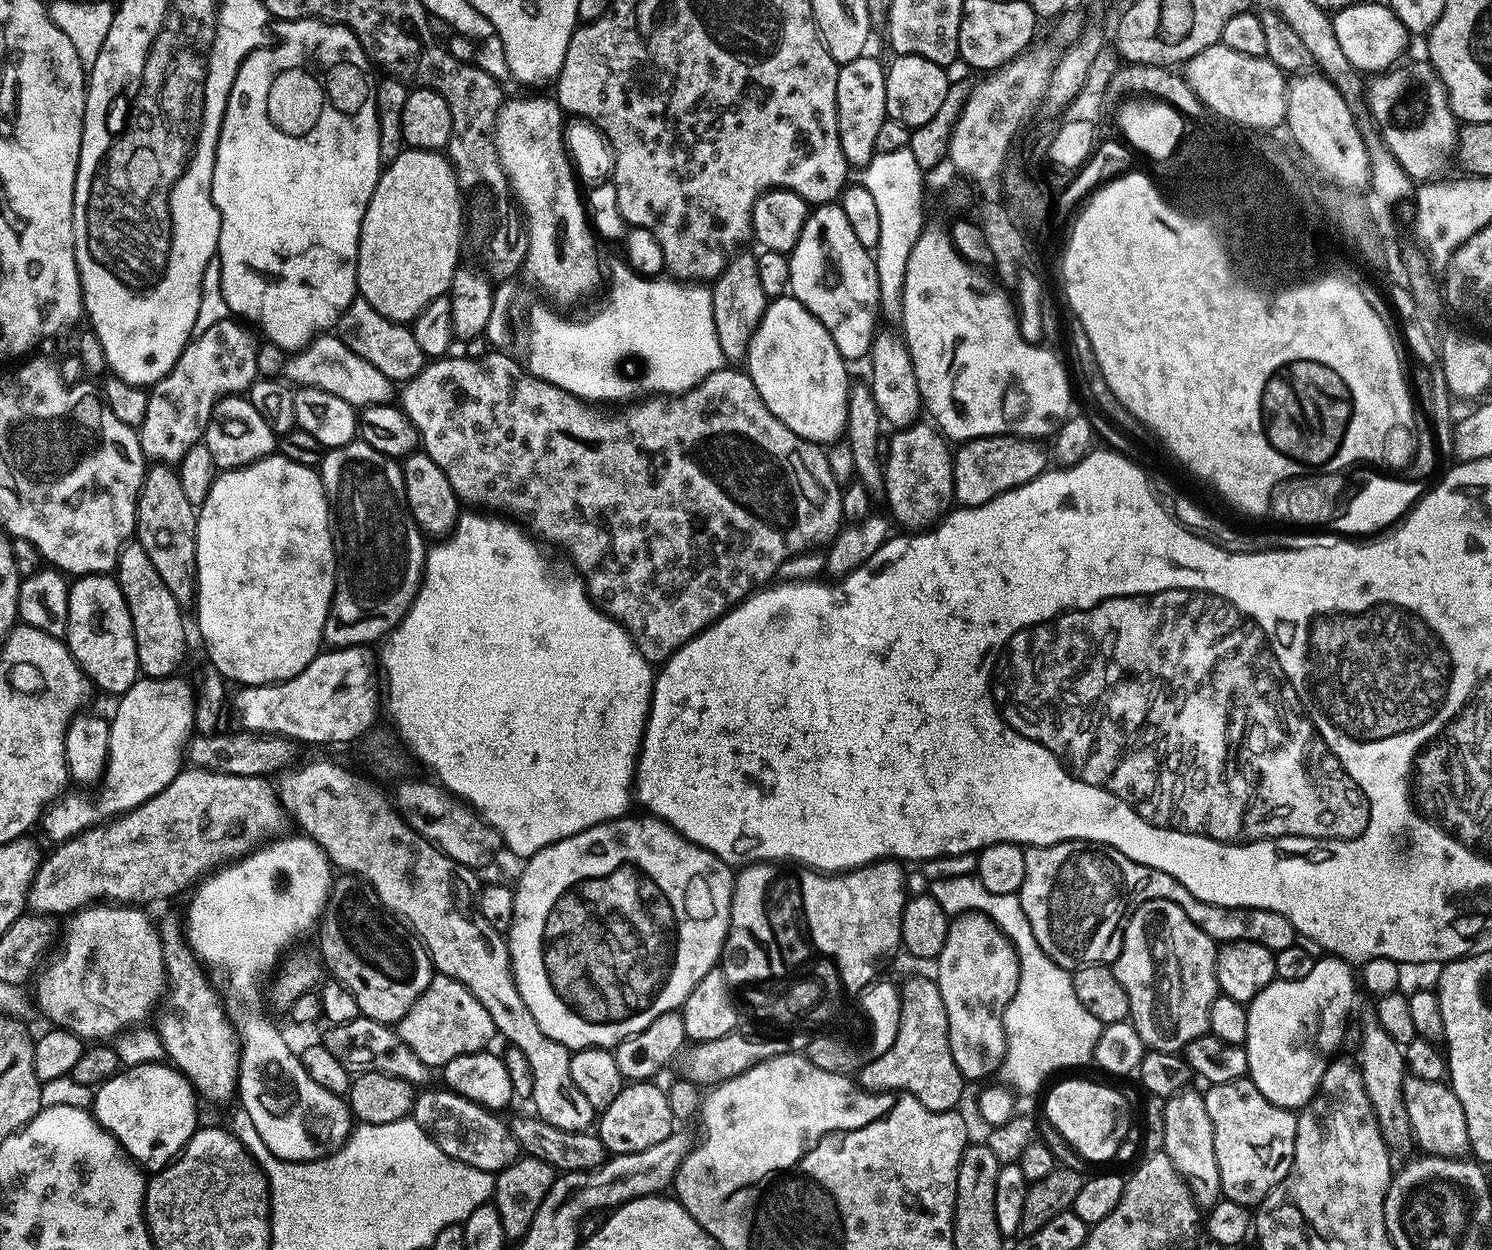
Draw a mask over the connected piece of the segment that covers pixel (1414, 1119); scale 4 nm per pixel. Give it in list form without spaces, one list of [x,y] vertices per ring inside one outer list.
[[[1408,1074],[1404,1078],[1404,1098],[1412,1138],[1421,1153],[1458,1160],[1470,1152],[1470,1134],[1466,1134],[1466,1114],[1462,1114],[1462,1102],[1451,1086],[1444,1082],[1426,1082],[1426,1078]]]

